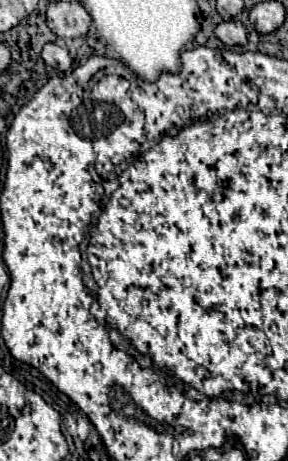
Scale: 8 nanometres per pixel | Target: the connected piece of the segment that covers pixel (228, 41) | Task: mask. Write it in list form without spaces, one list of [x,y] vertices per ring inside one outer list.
[[[221,21],[215,27],[215,35],[225,45],[245,45],[247,43],[247,31],[241,21]]]

